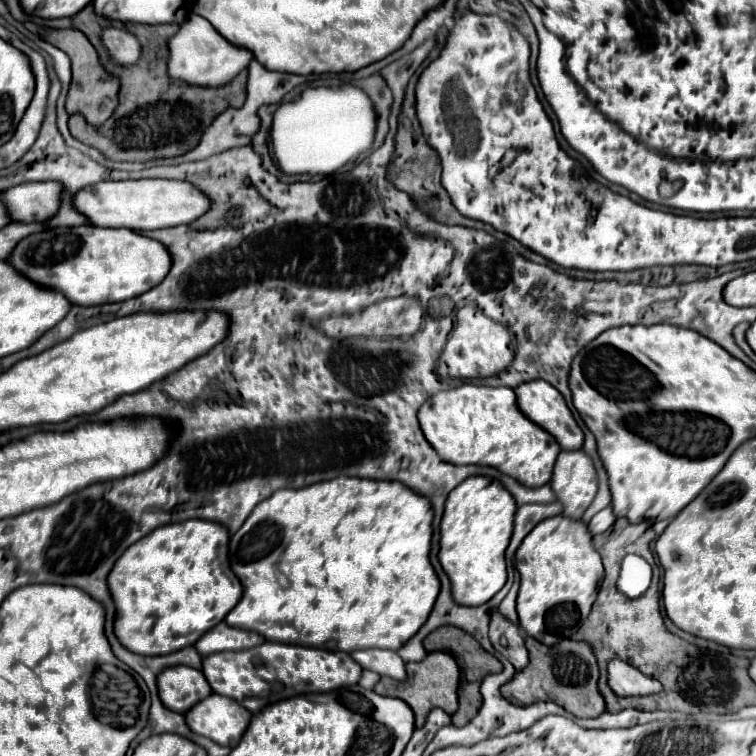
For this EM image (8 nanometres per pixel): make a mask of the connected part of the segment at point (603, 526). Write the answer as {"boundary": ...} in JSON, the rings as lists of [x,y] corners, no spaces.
{"boundary":[[[605,507],[603,511],[599,511],[593,519],[591,519],[591,523],[589,523],[589,531],[591,531],[591,535],[597,535],[597,533],[603,533],[603,531],[607,531],[613,523],[615,523],[615,513],[613,513],[613,509],[611,507]]]}

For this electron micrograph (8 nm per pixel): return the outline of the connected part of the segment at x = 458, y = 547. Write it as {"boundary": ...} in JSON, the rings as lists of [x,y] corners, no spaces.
{"boundary":[[[469,477],[447,497],[441,519],[439,563],[451,579],[455,603],[467,607],[483,605],[505,585],[505,549],[513,533],[515,509],[513,497],[487,477]]]}

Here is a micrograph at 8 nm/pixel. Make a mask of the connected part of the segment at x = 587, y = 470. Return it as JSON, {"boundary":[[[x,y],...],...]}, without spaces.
{"boundary":[[[581,449],[561,451],[549,485],[565,509],[563,515],[581,519],[583,511],[591,505],[597,493],[597,473],[593,461]]]}

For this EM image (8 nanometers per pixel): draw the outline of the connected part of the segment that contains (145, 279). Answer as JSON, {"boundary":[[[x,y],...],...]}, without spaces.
{"boundary":[[[55,227],[27,235],[5,259],[19,275],[55,289],[73,305],[103,305],[127,301],[163,281],[171,267],[171,255],[159,241],[131,229],[105,227]]]}

